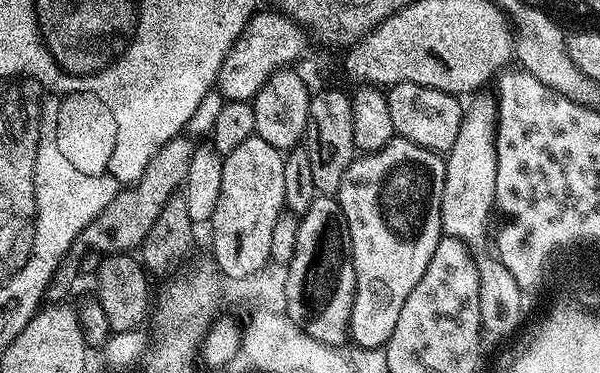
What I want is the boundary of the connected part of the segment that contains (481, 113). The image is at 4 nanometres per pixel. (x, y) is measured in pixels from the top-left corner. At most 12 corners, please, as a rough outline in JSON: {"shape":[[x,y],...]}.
{"shape":[[497,98],[467,102],[444,162],[445,237],[477,247],[498,179]]}

